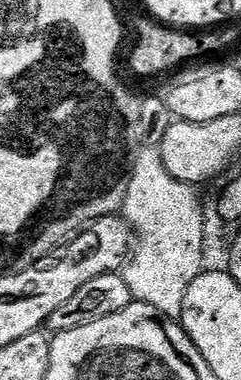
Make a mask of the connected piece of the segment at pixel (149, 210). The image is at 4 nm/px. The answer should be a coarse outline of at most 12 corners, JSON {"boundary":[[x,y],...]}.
{"boundary":[[141,150],[123,218],[137,303],[179,320],[205,270],[197,188]]}

